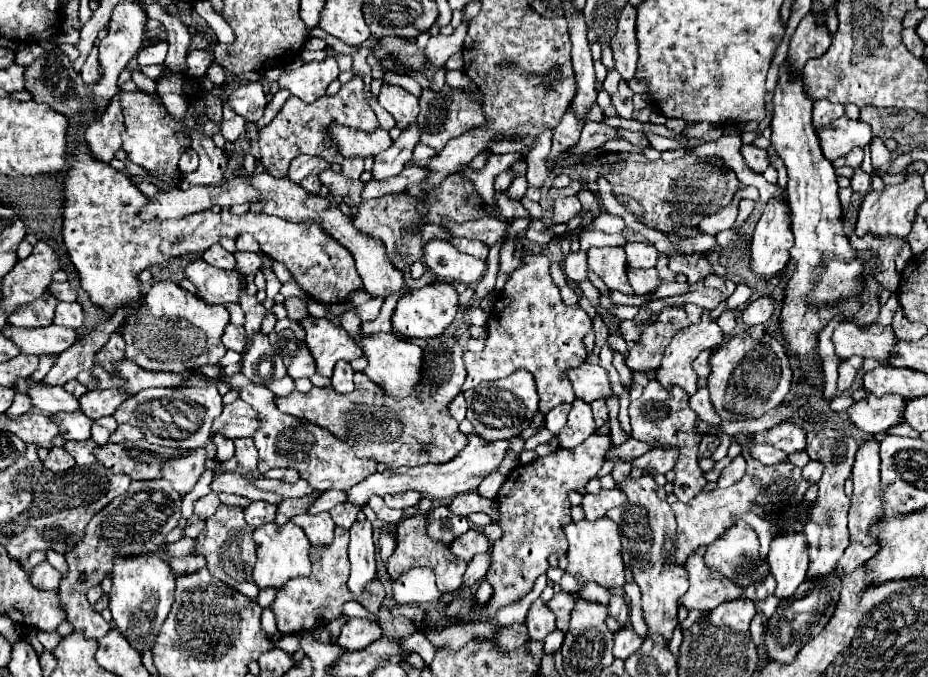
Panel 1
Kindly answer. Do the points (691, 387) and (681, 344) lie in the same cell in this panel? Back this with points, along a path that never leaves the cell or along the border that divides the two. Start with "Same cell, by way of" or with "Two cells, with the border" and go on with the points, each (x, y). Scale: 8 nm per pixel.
Same cell, by way of (679, 367)

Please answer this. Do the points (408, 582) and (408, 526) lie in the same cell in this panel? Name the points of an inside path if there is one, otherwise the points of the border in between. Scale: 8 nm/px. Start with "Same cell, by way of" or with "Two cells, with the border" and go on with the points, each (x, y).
Two cells, with the border (392, 582), (396, 581), (396, 578), (399, 578), (403, 573), (415, 567), (428, 567), (432, 569), (432, 572), (435, 572), (436, 584), (442, 594)

